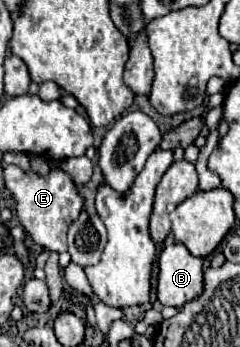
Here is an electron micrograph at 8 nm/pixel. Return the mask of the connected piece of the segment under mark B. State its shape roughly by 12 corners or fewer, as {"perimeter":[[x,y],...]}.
{"perimeter":[[182,243],[158,257],[158,301],[182,307],[204,289],[204,261]]}

